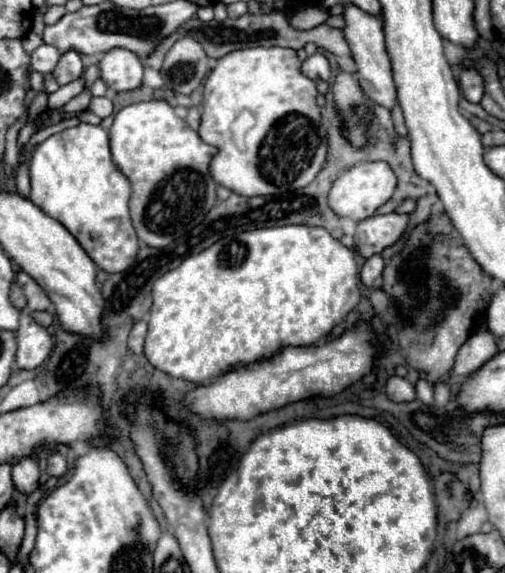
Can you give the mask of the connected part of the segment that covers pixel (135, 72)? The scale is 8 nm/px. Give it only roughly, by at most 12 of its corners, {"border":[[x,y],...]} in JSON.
{"border":[[125,48],[99,62],[101,78],[115,92],[141,86],[143,64]]}

